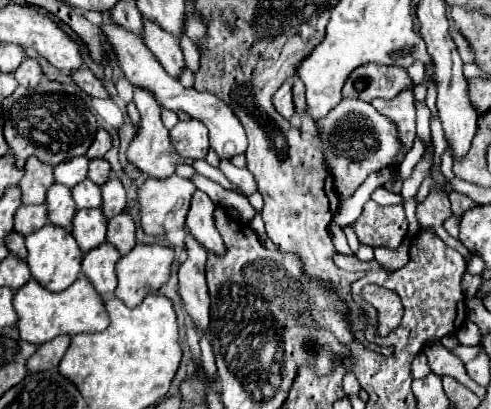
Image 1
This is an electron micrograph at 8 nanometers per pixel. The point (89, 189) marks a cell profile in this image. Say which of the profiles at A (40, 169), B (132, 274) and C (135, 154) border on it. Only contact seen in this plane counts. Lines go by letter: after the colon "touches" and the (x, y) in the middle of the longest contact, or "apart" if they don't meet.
A: apart
B: apart
C: apart

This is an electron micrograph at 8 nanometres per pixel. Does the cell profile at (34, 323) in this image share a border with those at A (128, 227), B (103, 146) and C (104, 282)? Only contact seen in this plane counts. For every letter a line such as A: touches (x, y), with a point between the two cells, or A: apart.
A: apart
B: apart
C: touches (92, 286)

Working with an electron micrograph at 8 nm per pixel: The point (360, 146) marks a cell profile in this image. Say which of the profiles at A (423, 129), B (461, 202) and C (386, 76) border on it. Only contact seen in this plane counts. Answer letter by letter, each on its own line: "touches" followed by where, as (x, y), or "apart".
A: apart
B: apart
C: touches (358, 99)

